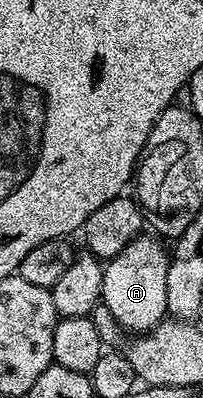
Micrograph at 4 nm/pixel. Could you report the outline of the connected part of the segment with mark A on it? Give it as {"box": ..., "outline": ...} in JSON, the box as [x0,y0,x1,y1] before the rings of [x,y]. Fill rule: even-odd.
{"box":[101,235,169,334],"outline":[[[147,235],[136,236],[127,243],[125,250],[121,250],[113,259],[103,264],[103,299],[101,302],[109,308],[110,313],[127,334],[150,332],[167,316],[165,274],[169,252],[166,247],[163,249],[162,239]]]}

